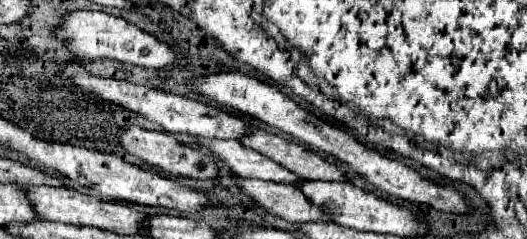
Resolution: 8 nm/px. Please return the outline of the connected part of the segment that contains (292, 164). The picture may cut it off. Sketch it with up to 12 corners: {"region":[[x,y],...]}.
{"region":[[265,129],[239,141],[301,179],[347,181],[335,165]]}

